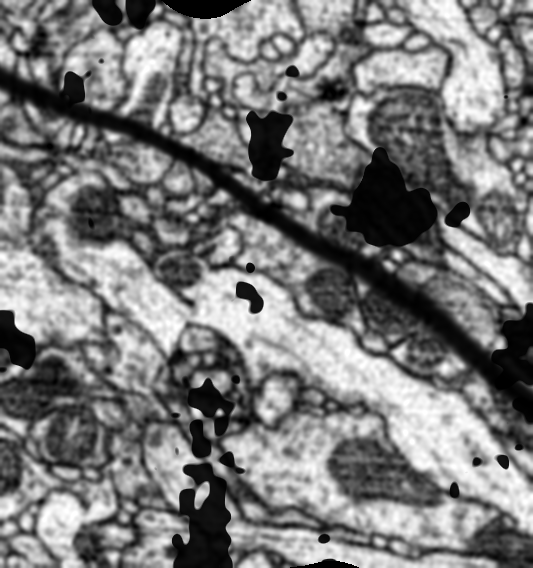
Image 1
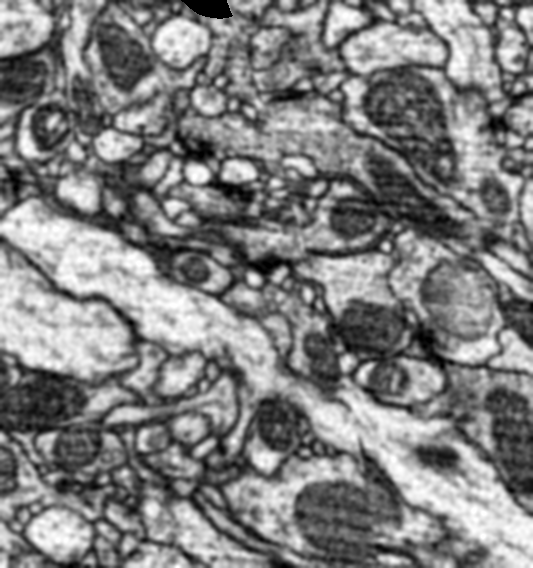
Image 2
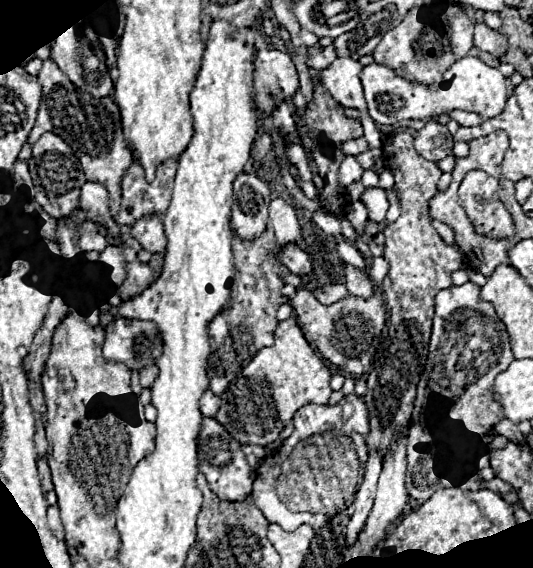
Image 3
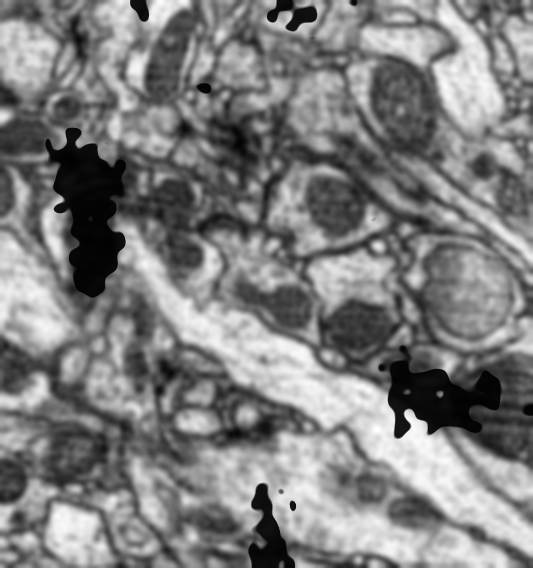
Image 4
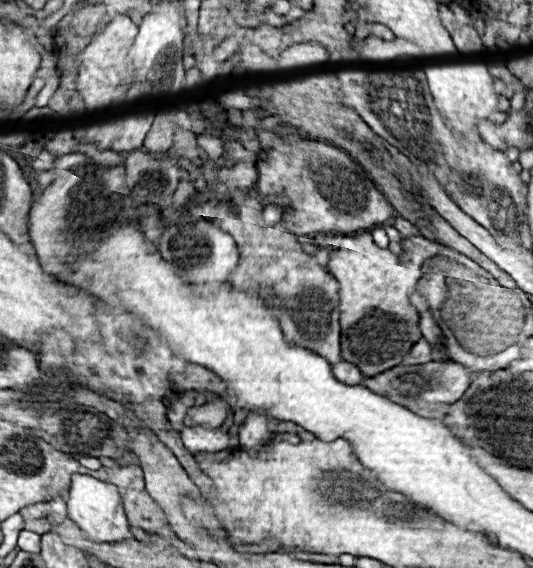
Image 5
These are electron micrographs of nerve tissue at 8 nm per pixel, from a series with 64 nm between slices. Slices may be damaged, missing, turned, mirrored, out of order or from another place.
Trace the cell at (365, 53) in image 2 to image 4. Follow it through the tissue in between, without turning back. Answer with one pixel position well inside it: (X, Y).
(413, 46)

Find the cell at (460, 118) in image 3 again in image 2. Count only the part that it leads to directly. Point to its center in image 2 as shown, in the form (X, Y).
(124, 70)

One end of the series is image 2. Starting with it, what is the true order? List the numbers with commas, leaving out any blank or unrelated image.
2, 3, 1, 5, 4

